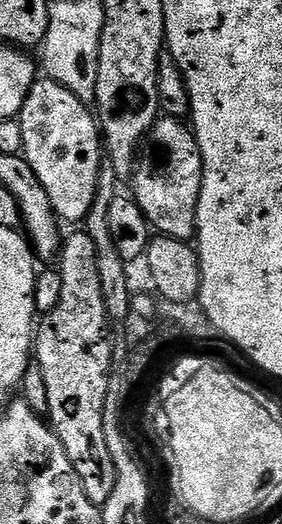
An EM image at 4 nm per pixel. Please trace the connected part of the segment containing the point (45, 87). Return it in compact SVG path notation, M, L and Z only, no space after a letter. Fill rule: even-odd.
M47 78L37 79L18 115L22 126L25 160L38 174L42 190L50 197L56 219L68 226L87 221L90 206L94 206L96 187L102 161L102 133L93 109L65 86Z

